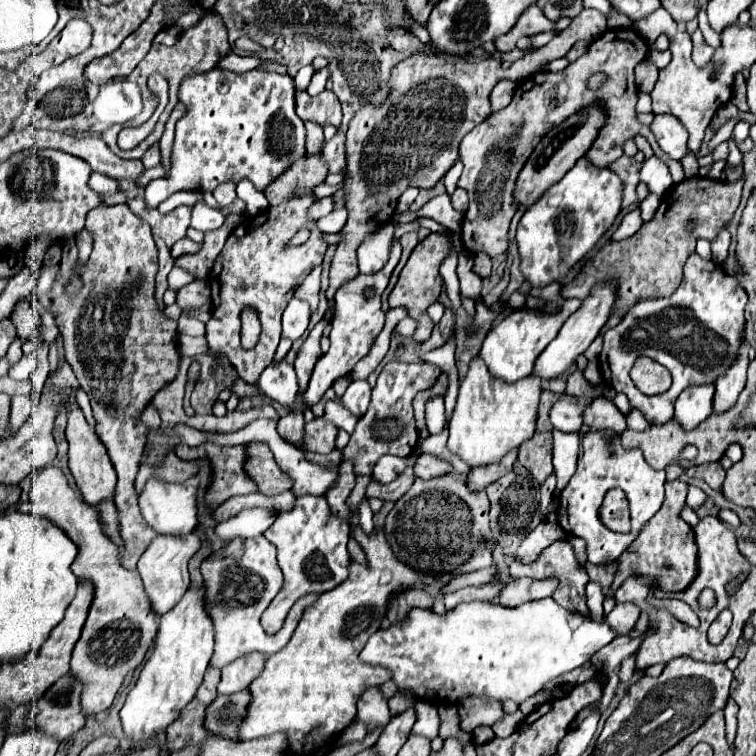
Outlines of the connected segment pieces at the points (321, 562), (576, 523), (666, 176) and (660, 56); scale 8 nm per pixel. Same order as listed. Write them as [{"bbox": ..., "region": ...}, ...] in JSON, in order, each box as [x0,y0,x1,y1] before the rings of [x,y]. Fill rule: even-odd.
[{"bbox":[261,496,351,634],"region":[[[301,496],[297,498],[295,508],[291,512],[279,514],[275,524],[263,536],[277,548],[277,562],[285,576],[281,592],[275,596],[275,600],[261,618],[263,628],[269,634],[275,634],[281,630],[285,616],[297,602],[297,598],[309,592],[329,592],[347,578],[347,566],[351,560],[347,552],[349,528],[347,520],[331,514],[329,504],[323,496]]]},{"bbox":[559,432,665,564],"region":[[[589,432],[583,436],[583,456],[578,459],[577,472],[573,474],[559,499],[559,526],[571,534],[579,536],[587,542],[587,556],[591,564],[609,564],[615,562],[637,538],[641,528],[655,516],[655,512],[663,504],[663,484],[665,472],[653,470],[635,450],[623,450],[621,438],[615,432]],[[619,487],[629,500],[629,508],[633,512],[633,530],[631,534],[616,533],[603,528],[597,518],[597,510],[603,502],[603,496],[609,488]]]},{"bbox":[640,156,673,196],"region":[[[652,156],[643,162],[640,181],[644,182],[653,194],[659,194],[659,196],[663,196],[673,186],[673,180],[665,162],[661,162],[657,156]]]},{"bbox":[649,46,671,70],"region":[[[651,46],[651,54],[649,54],[649,60],[659,68],[659,70],[663,70],[669,62],[671,62],[671,52],[669,50],[665,50],[665,52],[655,52],[655,48]]]}]

